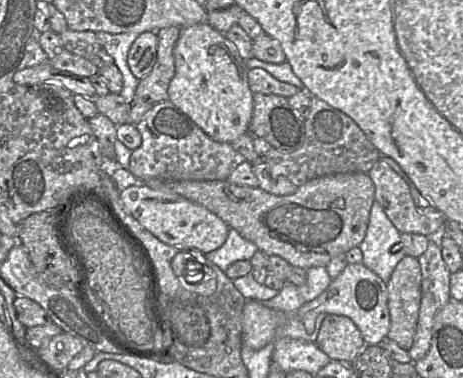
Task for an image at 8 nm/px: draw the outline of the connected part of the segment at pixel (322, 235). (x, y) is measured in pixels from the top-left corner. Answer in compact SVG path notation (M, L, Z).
M343 173L343 174L333 174L333 175L317 177L297 187L297 190L293 194L286 195L286 196L276 196L276 195L270 194L262 190L260 187L249 187L249 186L231 184L227 180L166 181L166 180L154 178L141 183L146 184L148 187L152 189L172 191L186 198L191 202L194 202L196 204L199 204L207 208L209 211L211 211L219 218L221 218L229 226L230 229L236 230L243 238L254 243L257 246L258 250L263 252L267 257L276 255L283 258L285 261L287 261L289 265L298 266L306 270L315 266L325 267L330 262L330 260L335 256L340 254L346 254L352 248L359 247L360 243L363 241L366 235L366 231L369 223L370 211L375 201L375 186L372 179L369 177L368 173Z

